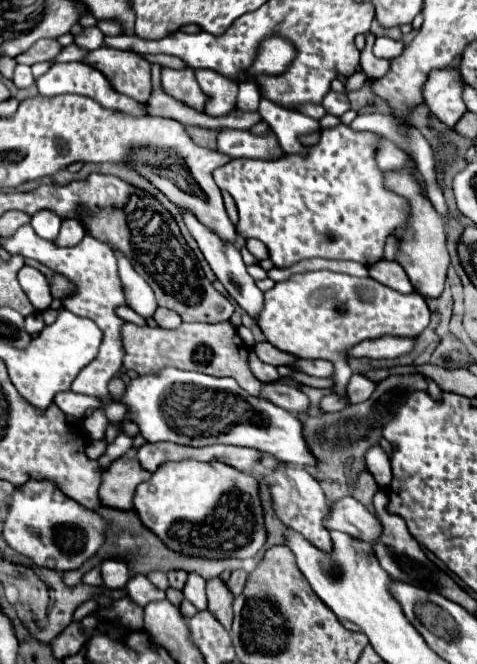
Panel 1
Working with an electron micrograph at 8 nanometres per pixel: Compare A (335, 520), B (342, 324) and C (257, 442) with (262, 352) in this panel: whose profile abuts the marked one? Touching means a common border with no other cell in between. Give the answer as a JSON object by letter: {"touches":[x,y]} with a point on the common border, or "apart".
{"A":"apart","B":{"touches":[282,349]},"C":"apart"}

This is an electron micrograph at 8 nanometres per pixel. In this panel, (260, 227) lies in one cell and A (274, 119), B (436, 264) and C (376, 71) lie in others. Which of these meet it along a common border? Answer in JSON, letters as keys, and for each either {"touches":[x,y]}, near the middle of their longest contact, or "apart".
{"A":{"touches":[295,153]},"B":{"touches":[399,195]},"C":"apart"}

